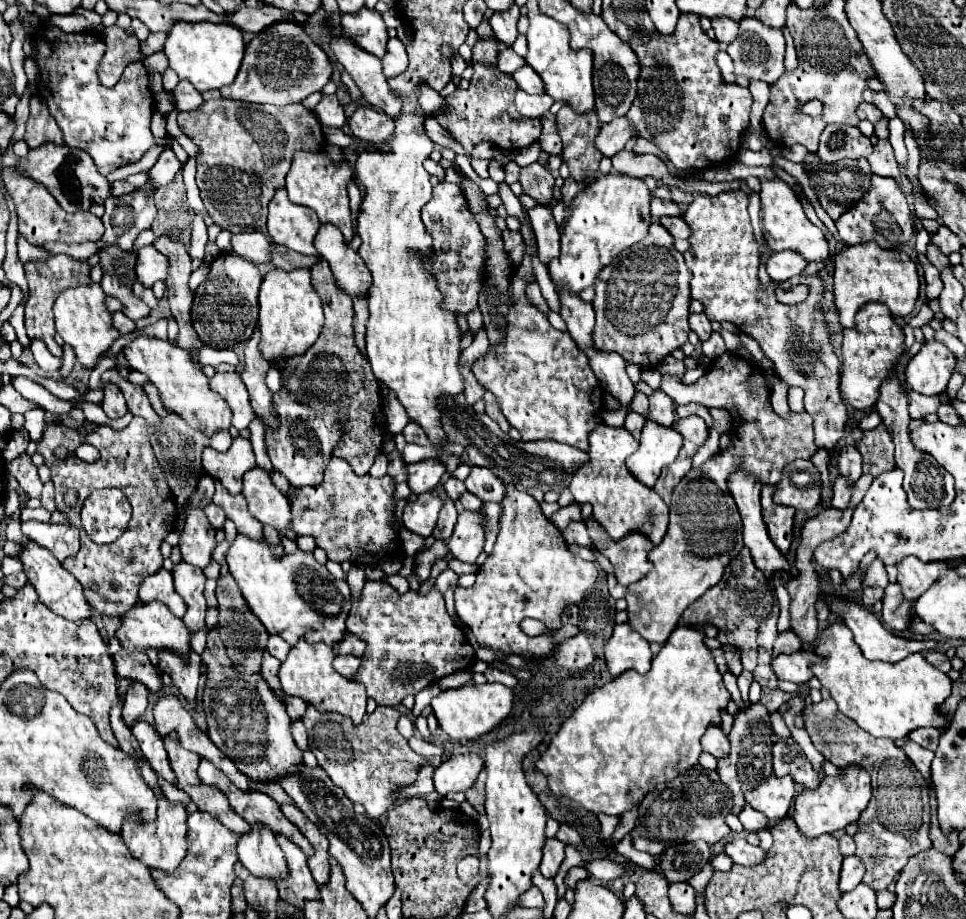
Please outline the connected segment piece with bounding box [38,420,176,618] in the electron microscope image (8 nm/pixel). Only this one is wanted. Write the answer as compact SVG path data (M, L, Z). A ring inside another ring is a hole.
M138 420L138 450L134 450L134 454L116 454L116 452L108 452L106 450L108 446L102 446L100 458L94 464L86 464L84 460L76 458L74 454L66 460L58 460L52 454L56 446L64 446L70 452L74 452L82 442L84 442L84 438L80 438L76 430L66 428L62 424L46 426L44 436L38 442L38 452L44 456L44 464L52 470L52 482L56 486L56 510L64 512L68 516L70 524L74 524L82 536L78 554L68 558L66 562L62 562L62 566L84 586L86 600L90 600L92 608L96 608L104 616L120 618L138 600L138 588L140 588L142 580L162 568L160 544L166 540L166 536L176 526L176 504L172 502L172 492L166 484L164 472L162 472L162 468L158 468L158 460L154 456L154 450L150 448L144 420ZM96 488L122 490L134 508L130 528L124 532L124 536L120 536L120 540L116 540L110 546L94 544L86 536L86 532L80 524L80 506ZM66 490L78 492L78 504L74 508L64 506Z

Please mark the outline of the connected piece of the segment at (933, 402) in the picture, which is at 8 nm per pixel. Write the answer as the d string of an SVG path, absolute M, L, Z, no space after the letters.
M914 390L908 392L908 402L910 402L908 410L910 410L912 420L918 420L918 418L922 418L922 416L926 416L930 412L936 412L936 408L940 406L938 396L922 396L922 394L914 392Z

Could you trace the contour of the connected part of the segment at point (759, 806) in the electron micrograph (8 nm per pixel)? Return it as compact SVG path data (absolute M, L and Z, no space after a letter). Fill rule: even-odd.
M774 774L764 778L762 784L758 784L754 790L748 790L744 794L746 802L754 810L766 814L770 820L782 820L784 816L788 816L794 796L796 796L796 788L790 776L778 778Z

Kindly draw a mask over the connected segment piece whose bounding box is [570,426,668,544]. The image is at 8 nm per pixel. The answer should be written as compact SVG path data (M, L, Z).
M594 428L594 432L590 432L590 464L574 472L570 492L576 502L592 504L594 520L610 534L612 540L622 540L632 532L640 532L652 544L660 544L668 528L668 506L654 490L638 484L624 466L624 460L636 450L638 442L626 432L626 428Z

